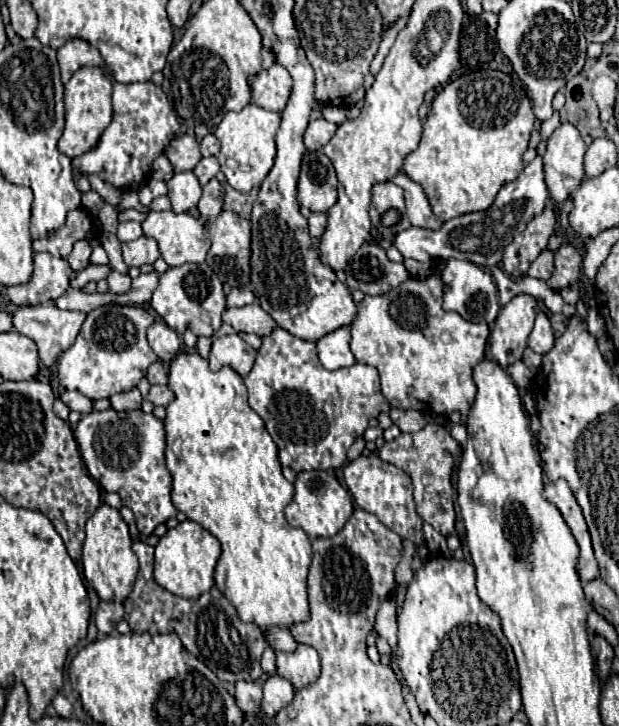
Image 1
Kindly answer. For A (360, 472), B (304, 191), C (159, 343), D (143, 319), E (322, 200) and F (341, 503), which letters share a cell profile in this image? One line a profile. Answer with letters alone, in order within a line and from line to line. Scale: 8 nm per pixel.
A
B E
C
D
F

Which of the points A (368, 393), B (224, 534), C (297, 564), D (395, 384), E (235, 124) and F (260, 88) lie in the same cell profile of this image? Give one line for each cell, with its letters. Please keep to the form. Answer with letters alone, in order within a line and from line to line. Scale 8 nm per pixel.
A
B C
D
E
F

